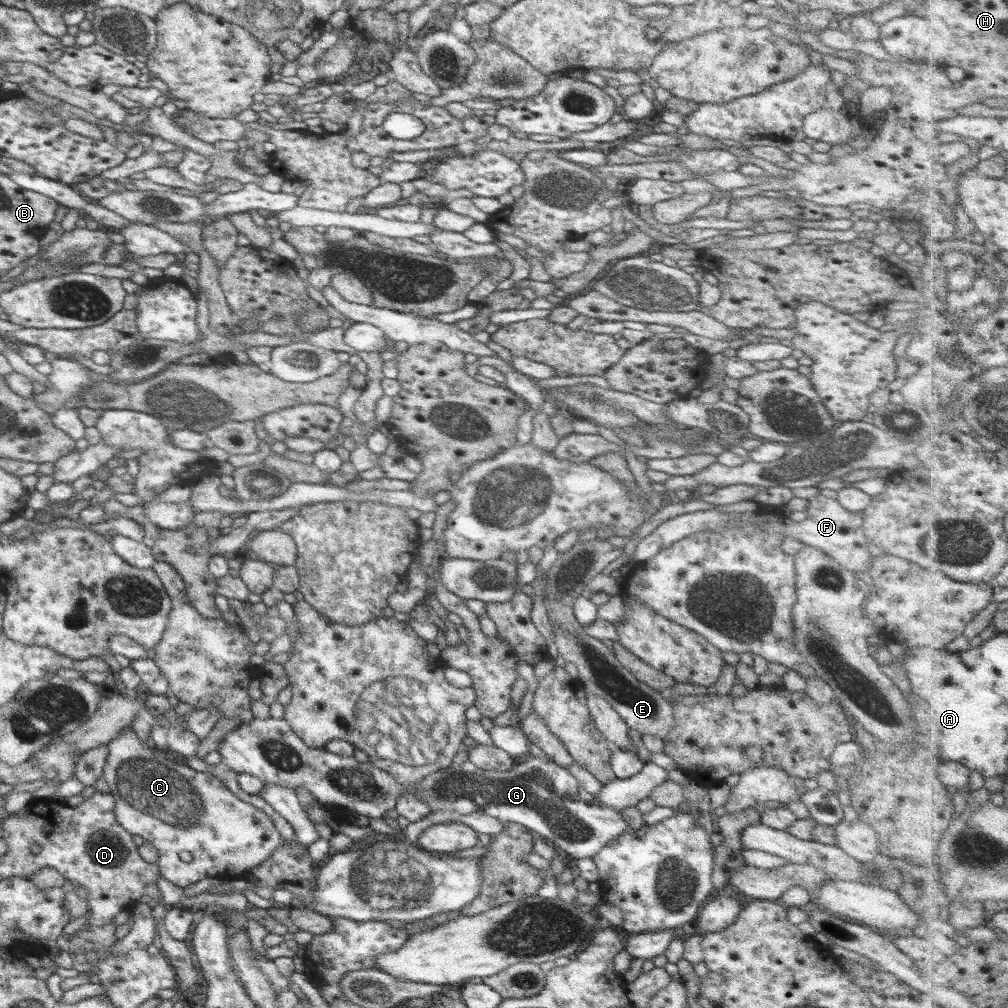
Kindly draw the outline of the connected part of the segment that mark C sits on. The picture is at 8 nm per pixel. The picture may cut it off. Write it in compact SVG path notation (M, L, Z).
M123 728L118 736L115 736L107 745L108 750L107 759L105 760L105 765L102 769L103 780L107 783L109 787L109 795L114 799L114 814L117 824L124 828L130 835L136 834L141 836L144 842L149 842L151 846L157 849L157 861L156 866L158 867L158 872L163 879L167 882L171 882L179 888L185 888L193 882L199 882L205 878L224 880L234 880L242 878L245 872L249 872L251 869L255 869L261 862L264 862L275 850L277 846L281 846L281 842L284 840L277 832L277 829L272 824L272 820L261 812L259 807L253 807L251 804L242 802L239 798L236 798L217 778L214 778L211 774L206 774L203 772L195 772L183 764L175 764L174 761L165 756L159 755L150 746L150 744L141 744L139 742L136 734L133 733L131 728Z

